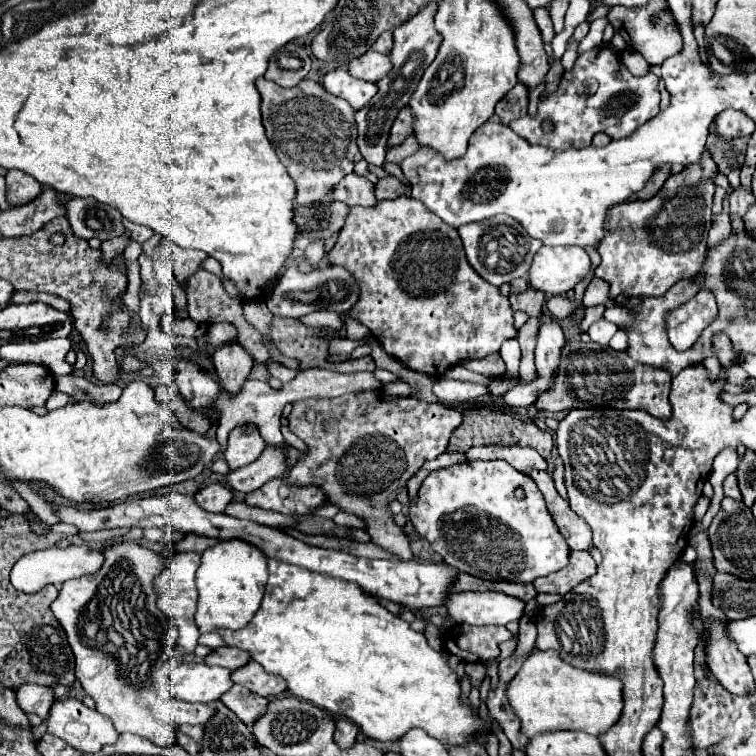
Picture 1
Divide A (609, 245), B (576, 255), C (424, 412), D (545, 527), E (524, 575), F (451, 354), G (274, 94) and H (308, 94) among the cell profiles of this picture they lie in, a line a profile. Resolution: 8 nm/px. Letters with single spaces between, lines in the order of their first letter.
A
B
C
D E
F
G H

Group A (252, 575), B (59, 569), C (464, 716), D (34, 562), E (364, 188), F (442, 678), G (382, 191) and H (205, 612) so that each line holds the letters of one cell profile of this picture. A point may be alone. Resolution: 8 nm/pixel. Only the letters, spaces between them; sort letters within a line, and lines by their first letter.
A H
B D
C F
E
G

